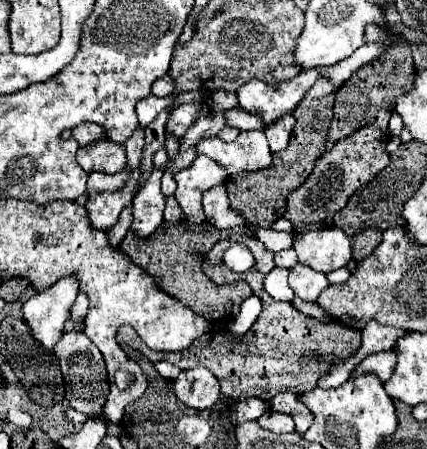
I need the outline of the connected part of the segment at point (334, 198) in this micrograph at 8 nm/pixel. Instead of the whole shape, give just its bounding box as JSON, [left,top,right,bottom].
[283,110,391,234]

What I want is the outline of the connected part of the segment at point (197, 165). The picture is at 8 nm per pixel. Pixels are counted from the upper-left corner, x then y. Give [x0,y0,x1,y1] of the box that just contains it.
[175,154,227,224]

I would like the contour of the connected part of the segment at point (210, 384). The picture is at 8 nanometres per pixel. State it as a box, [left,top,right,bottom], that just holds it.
[173,366,221,410]

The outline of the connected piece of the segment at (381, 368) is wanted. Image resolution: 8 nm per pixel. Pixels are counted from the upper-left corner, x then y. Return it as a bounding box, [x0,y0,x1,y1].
[353,350,397,382]

